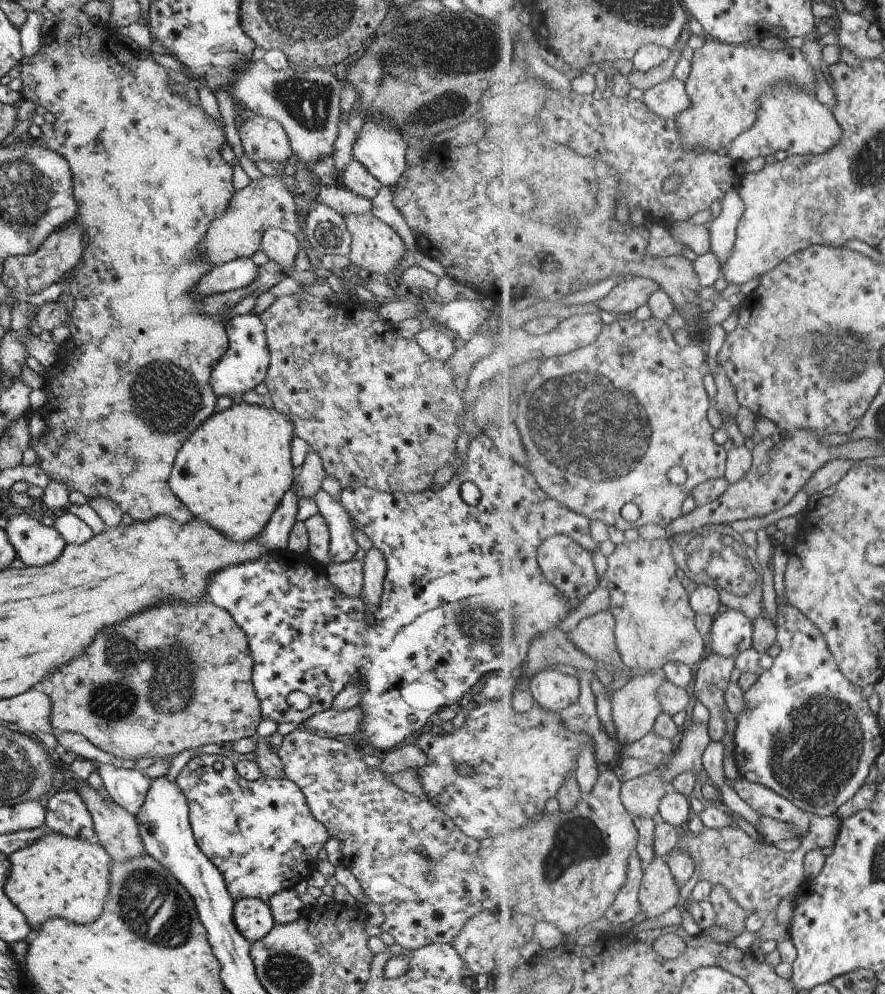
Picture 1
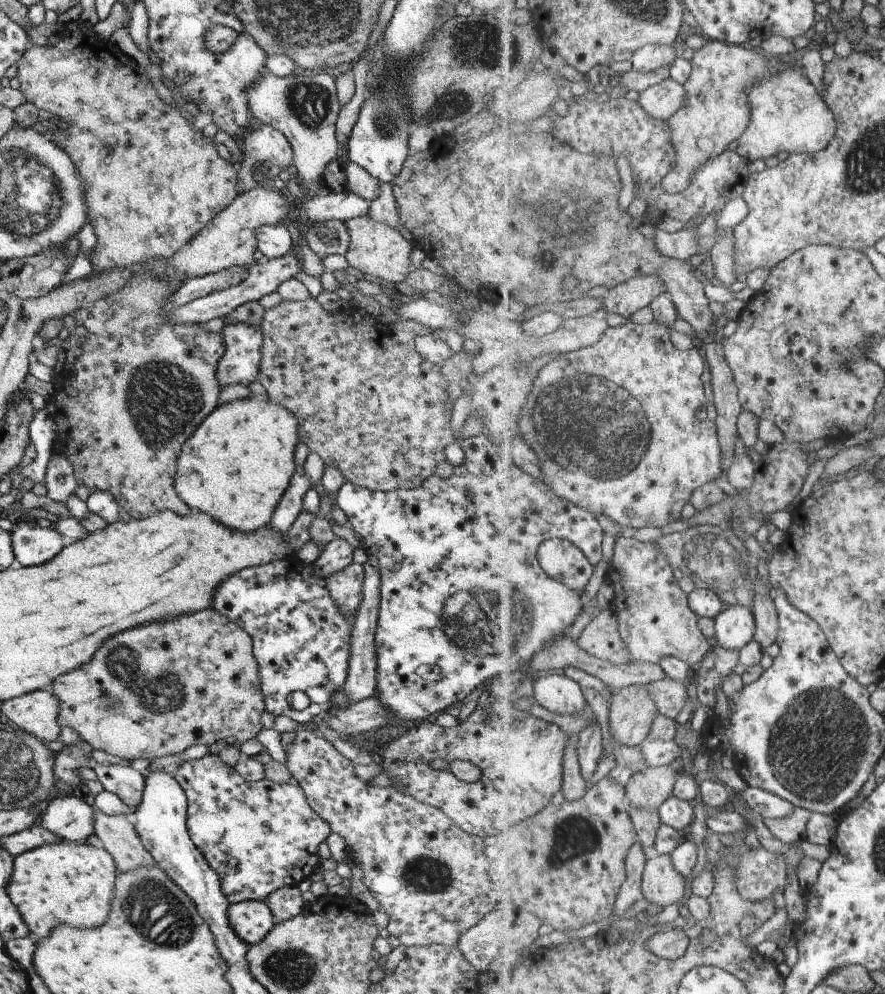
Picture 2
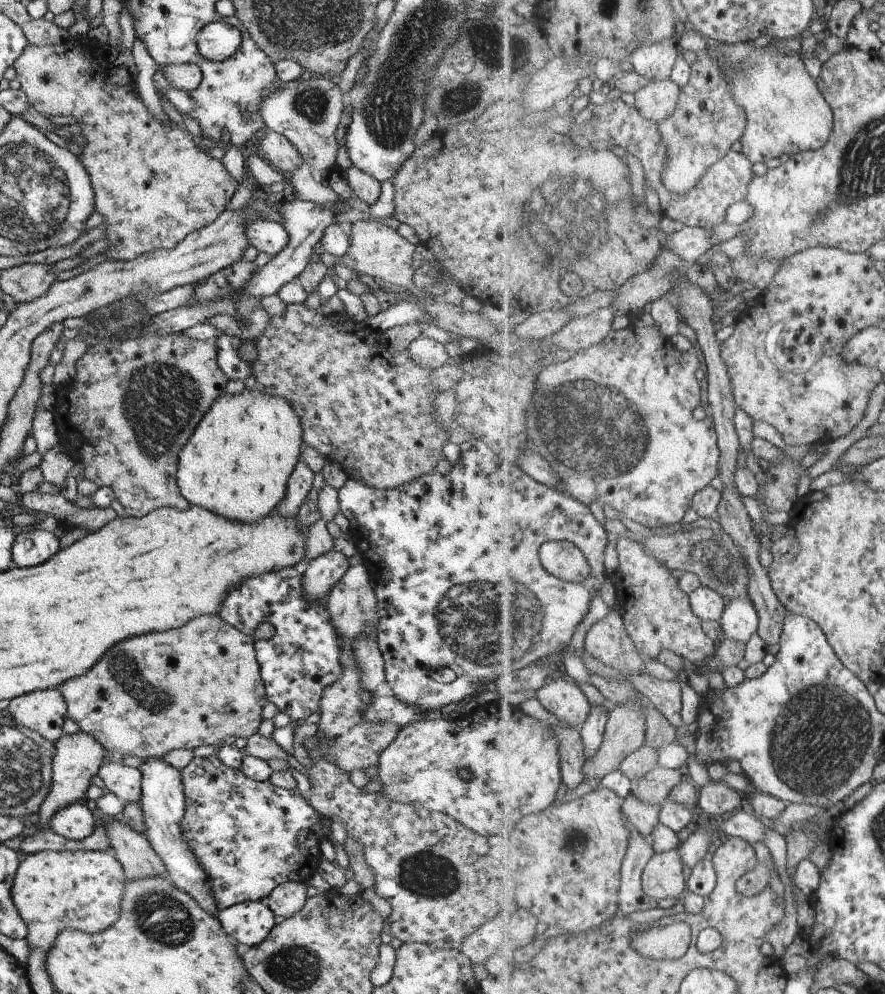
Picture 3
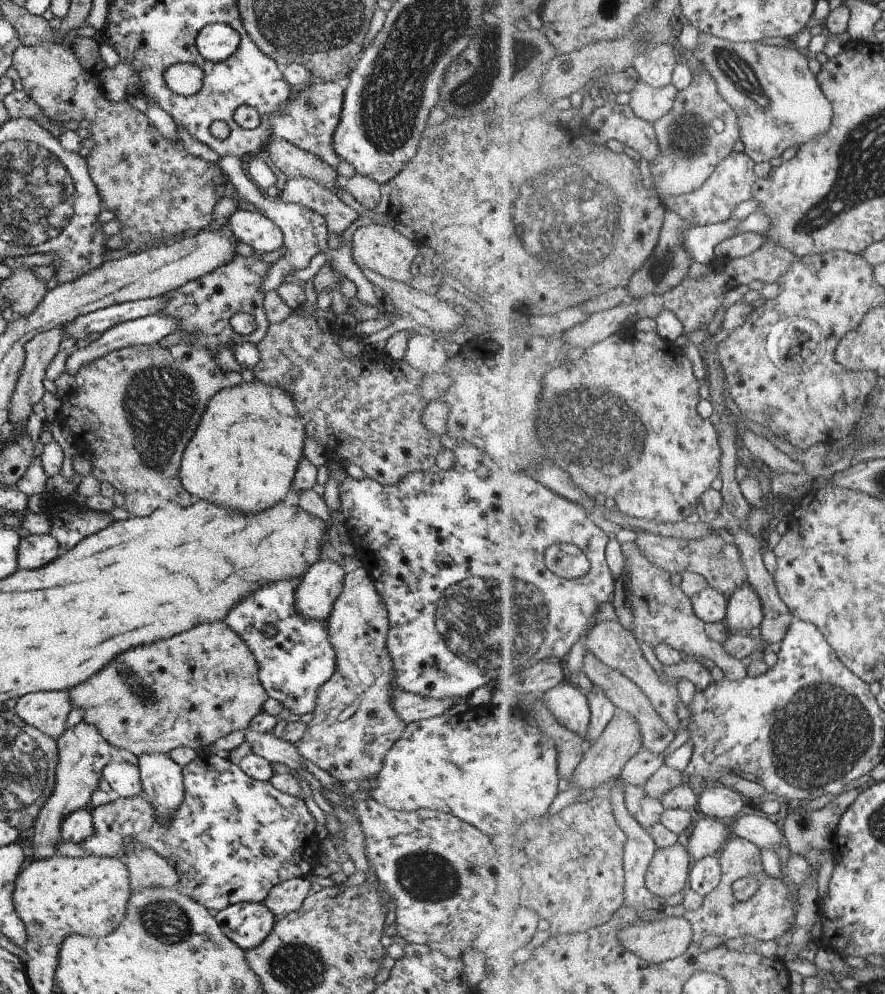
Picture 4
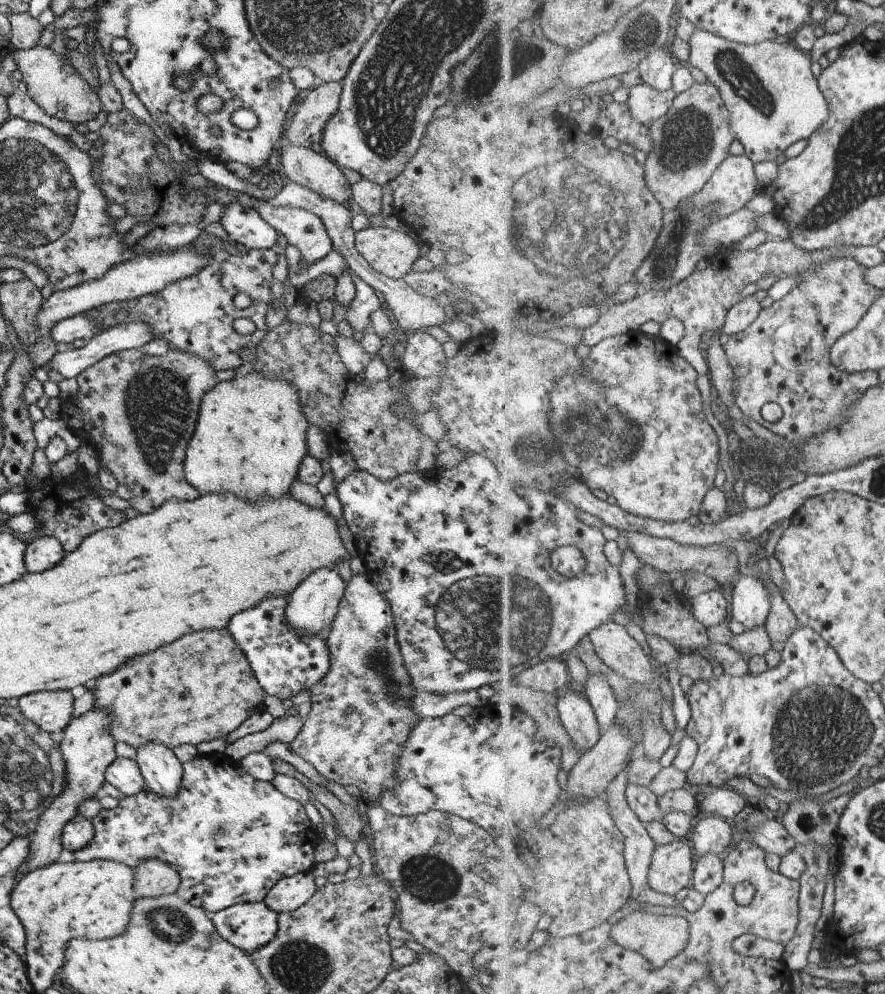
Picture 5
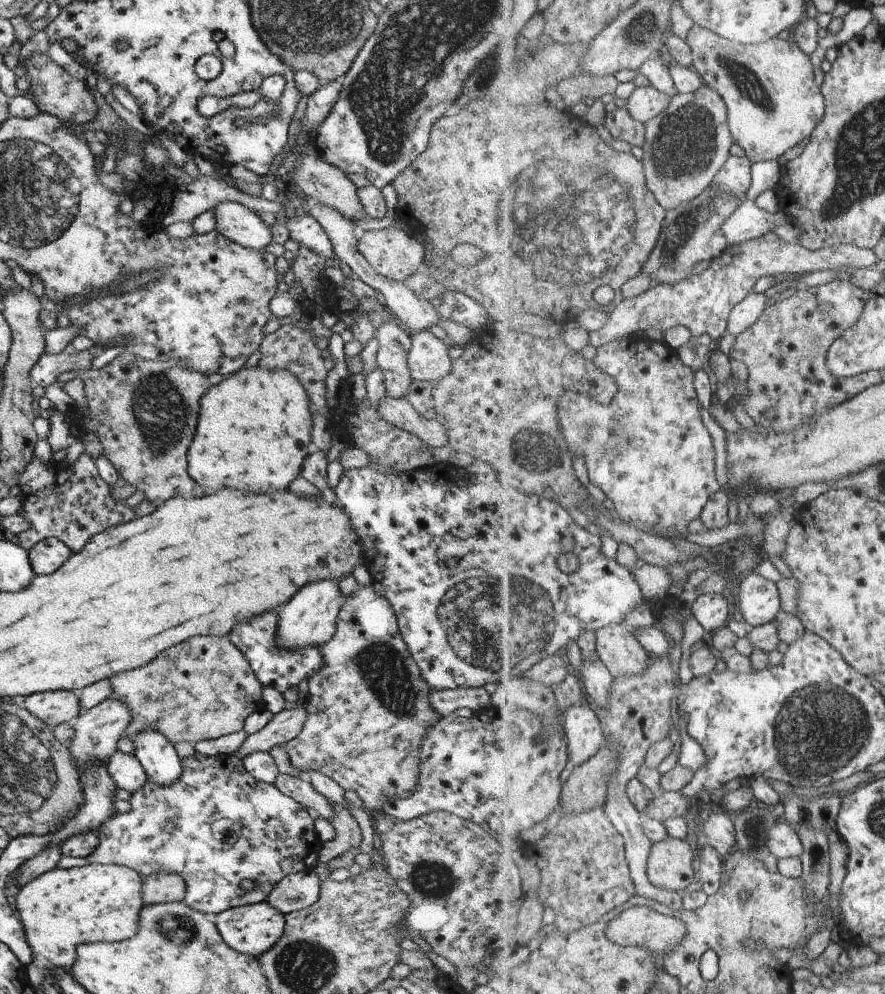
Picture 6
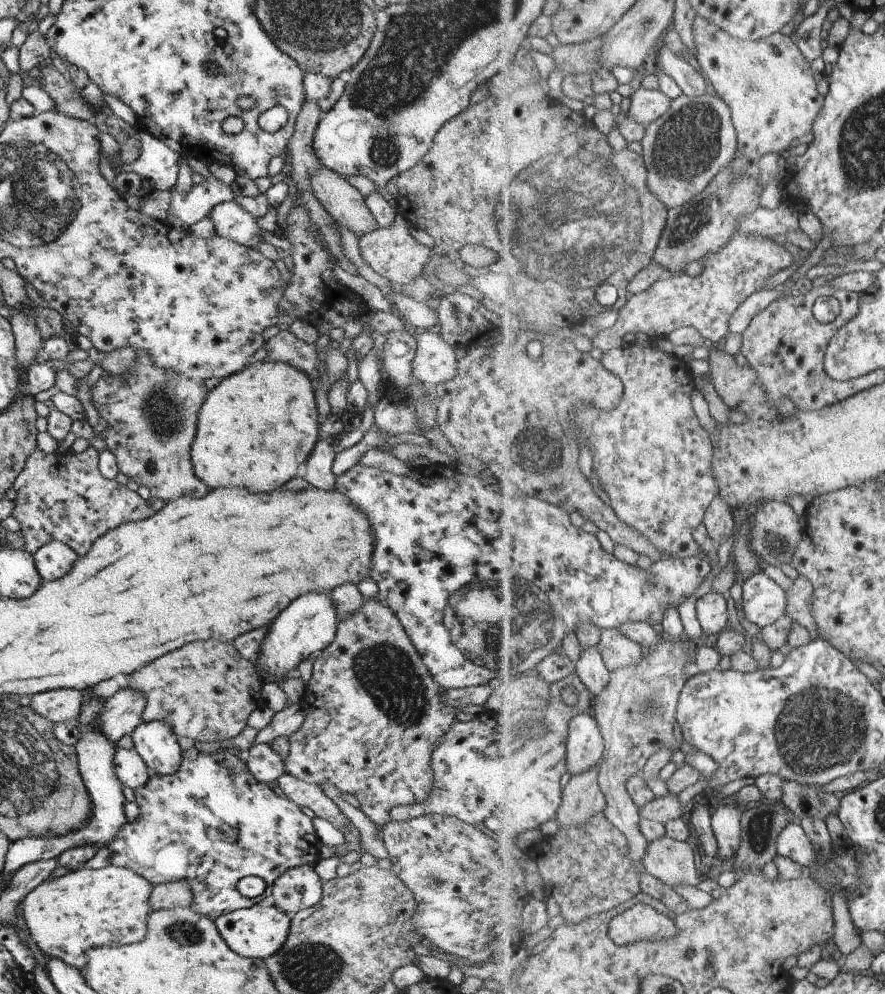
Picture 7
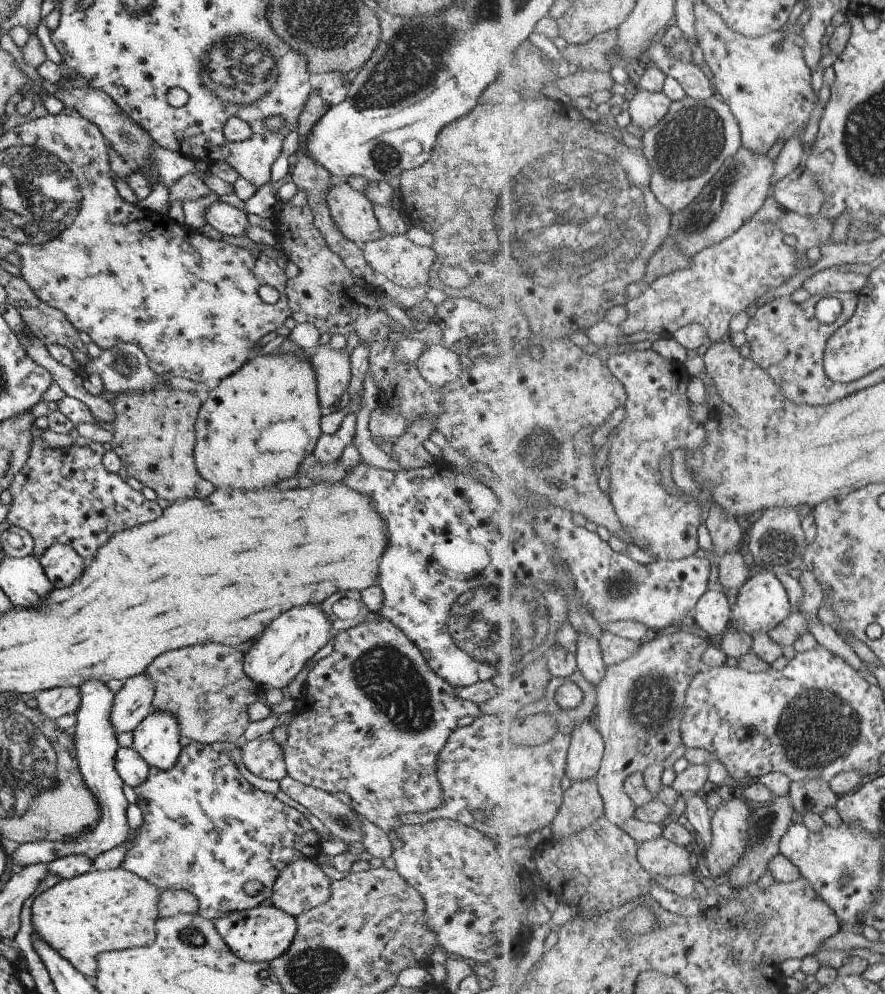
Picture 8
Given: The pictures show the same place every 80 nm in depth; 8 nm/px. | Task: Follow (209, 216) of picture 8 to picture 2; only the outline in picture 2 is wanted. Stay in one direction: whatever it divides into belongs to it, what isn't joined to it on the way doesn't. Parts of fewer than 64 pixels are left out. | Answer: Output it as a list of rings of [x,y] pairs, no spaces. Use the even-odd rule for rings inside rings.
[[[261,225],[254,230],[256,248],[262,256],[274,259],[293,249],[295,243],[283,225]]]

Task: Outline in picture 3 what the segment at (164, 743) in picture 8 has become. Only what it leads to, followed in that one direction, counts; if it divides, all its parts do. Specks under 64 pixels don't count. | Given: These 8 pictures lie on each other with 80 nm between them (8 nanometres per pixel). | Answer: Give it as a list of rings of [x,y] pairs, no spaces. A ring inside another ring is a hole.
[[[144,759],[138,769],[141,773],[141,796],[138,803],[146,828],[143,836],[149,841],[155,854],[163,861],[166,879],[173,886],[185,891],[205,912],[216,918],[219,910],[215,908],[214,900],[210,894],[209,882],[180,833],[184,805],[179,771],[163,759]]]

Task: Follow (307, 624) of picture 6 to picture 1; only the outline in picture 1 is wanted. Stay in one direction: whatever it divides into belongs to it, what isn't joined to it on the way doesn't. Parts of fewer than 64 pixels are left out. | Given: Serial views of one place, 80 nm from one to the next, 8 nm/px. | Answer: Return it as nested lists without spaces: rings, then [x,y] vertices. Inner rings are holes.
[[[321,487],[315,492],[313,498],[319,514],[323,517],[328,528],[330,538],[328,555],[331,558],[328,564],[350,561],[358,547],[351,534],[355,528],[349,513],[343,509],[337,499],[331,498]]]

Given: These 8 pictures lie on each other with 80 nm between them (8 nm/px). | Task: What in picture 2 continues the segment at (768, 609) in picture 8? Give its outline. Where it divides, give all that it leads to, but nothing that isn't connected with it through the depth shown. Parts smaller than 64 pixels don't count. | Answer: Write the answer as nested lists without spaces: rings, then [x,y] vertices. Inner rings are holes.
[[[726,605],[716,618],[716,636],[714,645],[728,649],[740,649],[754,640],[756,618],[752,607],[743,605]]]

